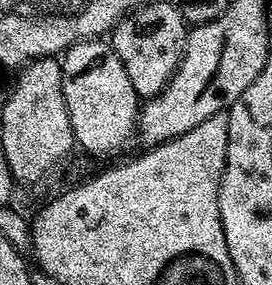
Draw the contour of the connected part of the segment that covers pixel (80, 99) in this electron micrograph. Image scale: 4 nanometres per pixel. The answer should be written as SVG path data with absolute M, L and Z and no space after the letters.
M106 39L81 40L62 53L63 89L75 143L91 156L115 156L137 136L141 97Z

